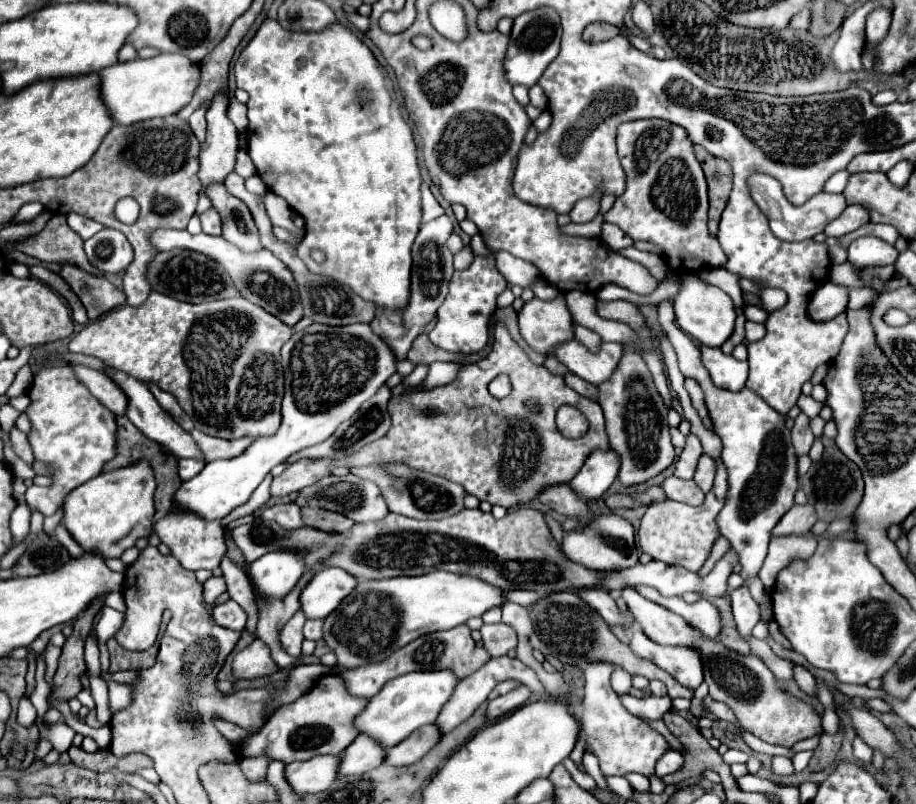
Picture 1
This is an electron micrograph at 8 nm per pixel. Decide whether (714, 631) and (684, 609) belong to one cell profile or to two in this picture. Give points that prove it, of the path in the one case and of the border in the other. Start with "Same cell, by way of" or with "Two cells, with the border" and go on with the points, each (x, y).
Same cell, by way of (701, 614)

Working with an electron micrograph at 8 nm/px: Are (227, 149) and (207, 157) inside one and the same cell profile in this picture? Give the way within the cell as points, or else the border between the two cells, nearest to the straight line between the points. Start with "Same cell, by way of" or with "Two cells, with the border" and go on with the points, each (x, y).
Same cell, by way of (217, 152)

